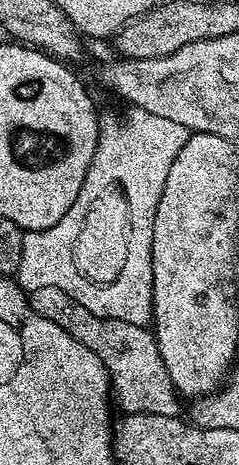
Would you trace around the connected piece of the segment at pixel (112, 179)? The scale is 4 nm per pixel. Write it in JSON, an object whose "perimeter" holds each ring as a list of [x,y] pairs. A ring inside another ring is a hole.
{"perimeter":[[[127,108],[124,111],[123,118],[104,117],[102,119],[97,148],[93,152],[89,172],[85,172],[85,184],[81,184],[81,192],[77,192],[77,200],[73,200],[73,208],[69,208],[69,212],[65,212],[65,216],[61,216],[61,220],[57,220],[57,224],[53,224],[53,228],[28,230],[24,233],[17,281],[24,292],[30,292],[37,288],[61,288],[61,292],[65,292],[70,298],[77,300],[77,304],[81,304],[86,310],[97,316],[125,320],[129,324],[137,324],[138,326],[147,326],[152,321],[151,309],[153,308],[153,254],[147,254],[147,250],[153,250],[153,230],[147,230],[147,226],[153,226],[153,220],[157,216],[157,204],[161,200],[161,192],[165,192],[165,180],[169,180],[169,168],[173,168],[173,160],[177,160],[177,152],[181,152],[181,148],[185,148],[185,144],[192,136],[192,131],[187,130],[185,124],[173,124],[173,120],[161,120],[161,116],[153,116],[153,112],[134,108]],[[99,202],[107,202],[107,210],[111,210],[111,218],[115,218],[115,210],[119,210],[119,218],[123,218],[123,222],[127,222],[127,246],[123,246],[123,266],[119,266],[119,274],[116,274],[113,279],[91,278],[87,276],[87,270],[83,270],[83,266],[79,266],[79,262],[75,262],[75,246],[79,246],[79,238],[83,238],[83,226],[87,226],[87,218],[91,218],[91,210],[95,210],[95,206],[99,206]],[[129,252],[131,252],[131,270],[127,270],[127,274],[123,274],[123,270],[129,262]]]}

